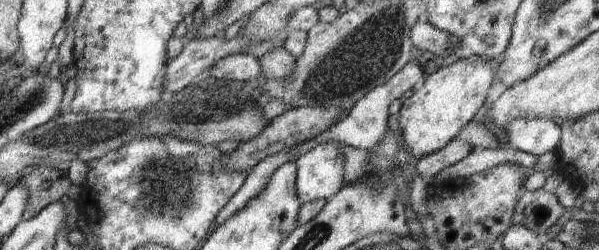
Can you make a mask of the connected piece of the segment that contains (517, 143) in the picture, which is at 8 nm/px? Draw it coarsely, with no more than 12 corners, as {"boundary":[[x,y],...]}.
{"boundary":[[548,119],[504,125],[505,149],[535,157],[558,151],[561,127]]}

